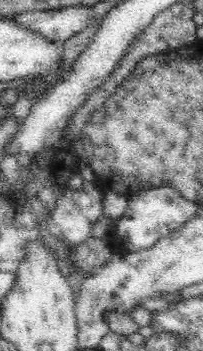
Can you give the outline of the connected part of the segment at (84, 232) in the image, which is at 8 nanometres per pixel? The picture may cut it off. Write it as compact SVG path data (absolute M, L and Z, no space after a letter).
M68 191L58 193L52 209L52 219L60 227L62 239L67 246L83 243L90 236L92 223L81 213Z

